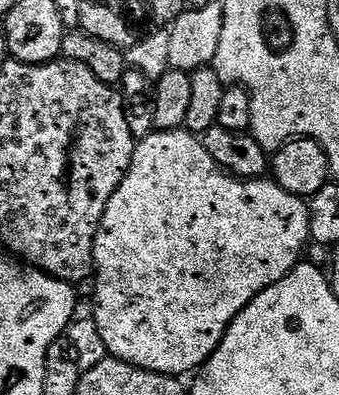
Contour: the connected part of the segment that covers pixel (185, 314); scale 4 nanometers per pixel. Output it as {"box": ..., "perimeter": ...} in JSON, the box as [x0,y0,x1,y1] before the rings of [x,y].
{"box":[93,128,310,378],"perimeter":[[[184,128],[152,131],[149,136],[142,138],[136,144],[129,171],[117,187],[113,199],[109,199],[102,226],[95,236],[93,326],[95,325],[104,347],[111,352],[108,354],[114,360],[136,365],[145,371],[163,373],[166,377],[182,378],[183,373],[194,374],[202,370],[204,363],[215,354],[216,347],[221,343],[233,319],[237,319],[239,312],[253,298],[261,295],[261,291],[285,279],[285,275],[289,275],[291,268],[300,264],[302,257],[299,256],[302,253],[304,256],[310,241],[309,205],[304,198],[289,195],[289,191],[285,191],[273,179],[240,181],[238,177],[231,176],[221,167],[217,167],[217,163],[213,163],[213,158],[209,156],[209,151],[205,151],[202,140]]]}

